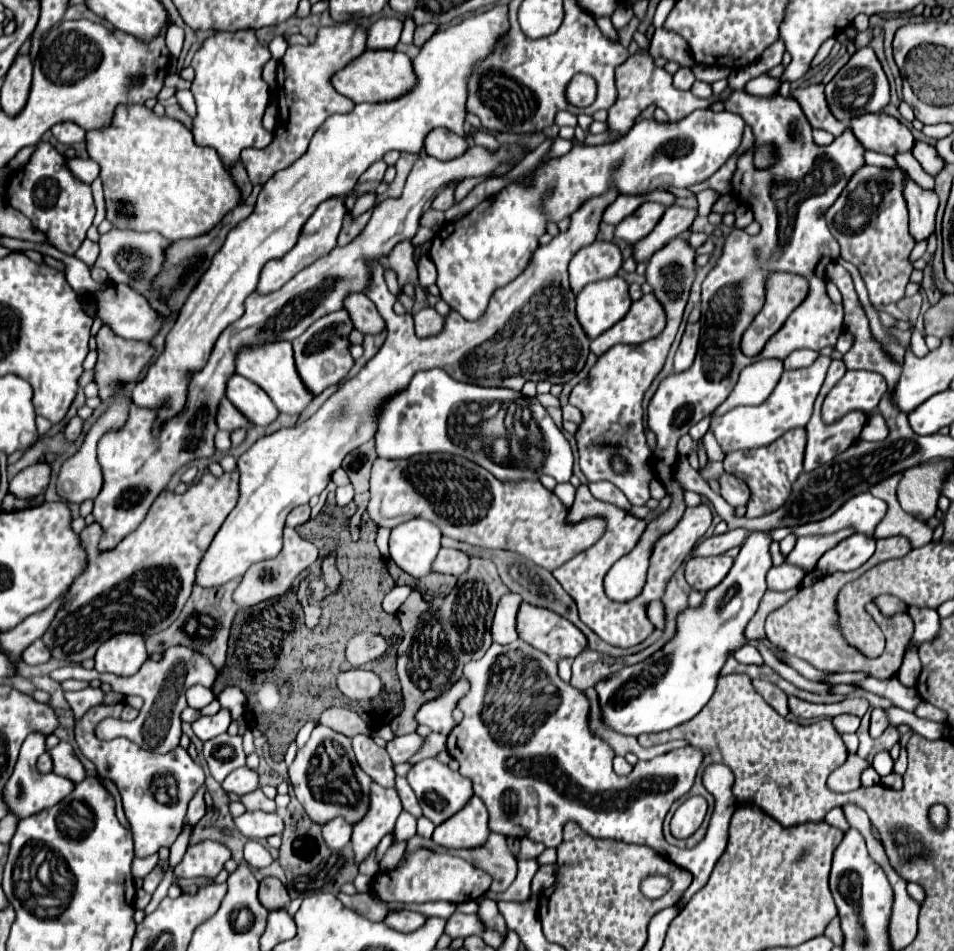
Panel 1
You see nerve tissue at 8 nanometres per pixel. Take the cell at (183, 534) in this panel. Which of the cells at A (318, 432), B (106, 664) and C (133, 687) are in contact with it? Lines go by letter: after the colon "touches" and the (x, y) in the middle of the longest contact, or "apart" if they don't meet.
A: touches (221, 525)
B: touches (116, 636)
C: touches (72, 663)

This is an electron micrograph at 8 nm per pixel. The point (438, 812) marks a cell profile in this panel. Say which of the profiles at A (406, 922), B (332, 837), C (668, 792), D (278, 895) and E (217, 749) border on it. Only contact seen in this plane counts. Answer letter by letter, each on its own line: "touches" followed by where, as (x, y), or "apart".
A: apart
B: apart
C: touches (469, 779)
D: apart
E: apart

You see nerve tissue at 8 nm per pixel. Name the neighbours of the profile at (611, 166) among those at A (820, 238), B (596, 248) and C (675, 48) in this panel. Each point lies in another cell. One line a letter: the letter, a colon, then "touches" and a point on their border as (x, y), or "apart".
A: touches (736, 113)
B: apart
C: apart

